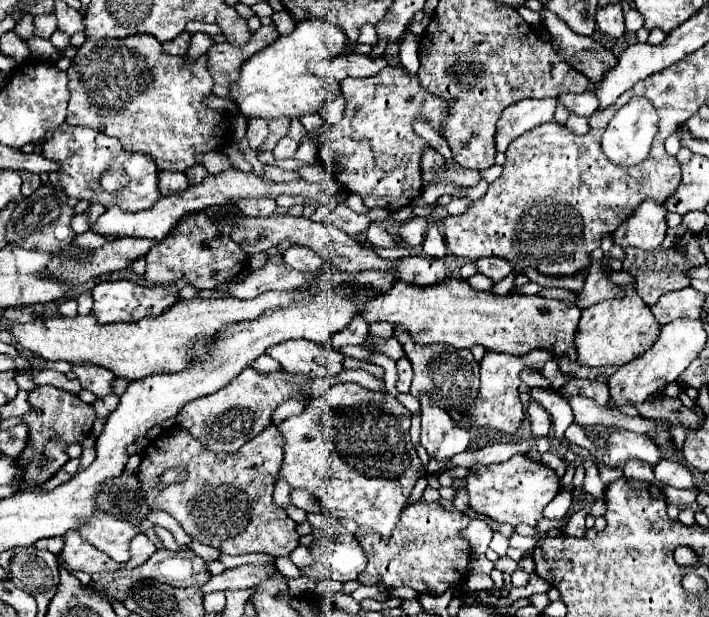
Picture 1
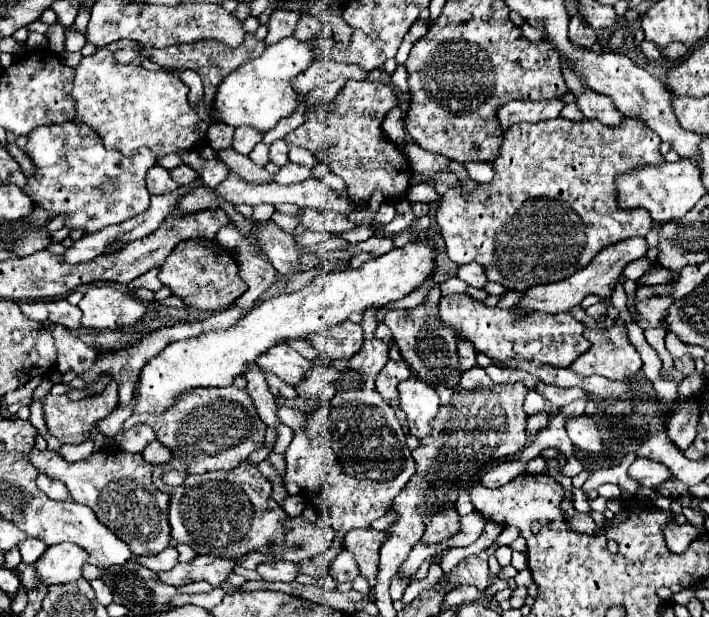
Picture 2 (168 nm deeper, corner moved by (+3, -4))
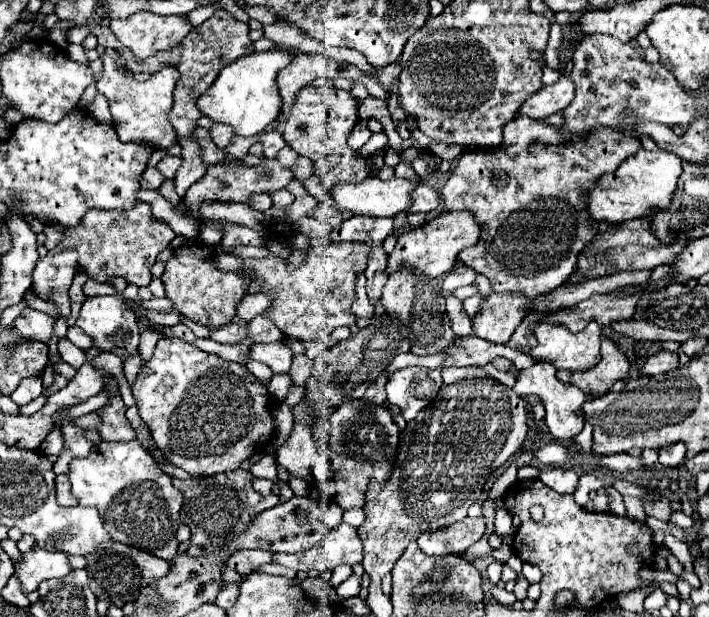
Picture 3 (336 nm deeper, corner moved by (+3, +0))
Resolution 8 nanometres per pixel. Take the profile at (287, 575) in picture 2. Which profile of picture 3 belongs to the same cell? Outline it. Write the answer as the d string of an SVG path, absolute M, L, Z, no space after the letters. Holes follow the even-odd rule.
M340 523L338 527L330 529L326 533L326 537L312 547L310 551L302 551L302 553L276 553L274 563L290 567L294 571L332 571L336 565L356 565L362 563L362 541L358 539L358 529L348 525L348 523Z

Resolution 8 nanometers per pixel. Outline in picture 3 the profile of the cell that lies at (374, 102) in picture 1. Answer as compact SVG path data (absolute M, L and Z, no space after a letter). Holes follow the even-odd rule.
M304 87L290 109L290 115L280 123L280 133L286 143L298 153L314 161L320 169L320 153L332 153L332 165L328 171L322 169L322 187L330 189L336 181L362 181L368 177L368 159L358 157L346 147L346 139L354 125L358 123L358 105L360 101L352 97L350 91L336 87Z

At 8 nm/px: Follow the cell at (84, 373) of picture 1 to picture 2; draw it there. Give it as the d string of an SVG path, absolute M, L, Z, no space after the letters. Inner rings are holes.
M42 323L46 325L46 329L50 331L50 335L54 337L56 343L56 351L58 351L58 361L56 361L56 369L60 373L66 371L74 371L74 373L84 373L86 369L92 367L98 351L94 351L94 347L86 345L82 339L78 339L76 335L72 335L72 331L66 331L66 327L56 325L56 323Z

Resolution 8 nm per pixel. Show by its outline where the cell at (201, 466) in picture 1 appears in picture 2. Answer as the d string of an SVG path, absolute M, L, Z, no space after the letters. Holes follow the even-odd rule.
M172 457L170 463L156 465L152 483L170 493L170 527L172 539L190 545L198 555L220 559L242 557L262 545L282 541L284 509L272 499L272 483L252 463L240 463L232 471L214 471L206 475L188 475L182 487L168 487L162 481L164 469L184 469L182 459Z

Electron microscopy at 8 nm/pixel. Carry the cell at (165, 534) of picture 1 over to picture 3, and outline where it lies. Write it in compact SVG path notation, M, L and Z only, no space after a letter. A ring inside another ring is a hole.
M34 545L26 555L22 555L22 563L16 565L16 575L26 591L38 591L40 583L54 577L64 577L72 571L66 553L46 551Z

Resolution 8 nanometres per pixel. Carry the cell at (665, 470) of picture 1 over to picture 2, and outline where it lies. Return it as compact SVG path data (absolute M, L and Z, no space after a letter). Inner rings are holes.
M640 457L630 465L628 475L636 479L642 487L652 487L652 489L658 489L662 483L666 483L672 477L670 471L662 463L640 459Z

